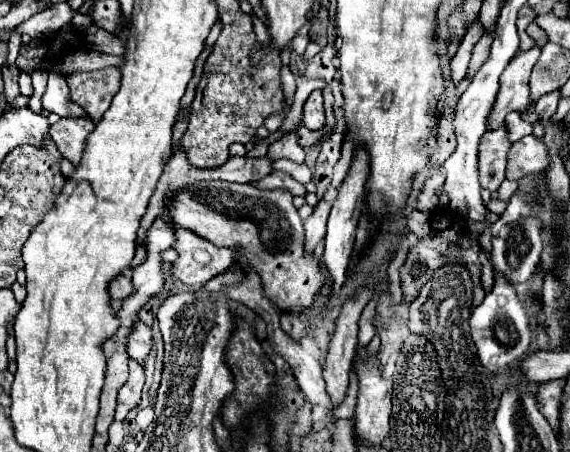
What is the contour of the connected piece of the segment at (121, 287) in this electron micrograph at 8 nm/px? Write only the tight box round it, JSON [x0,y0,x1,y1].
[110,275,132,301]

